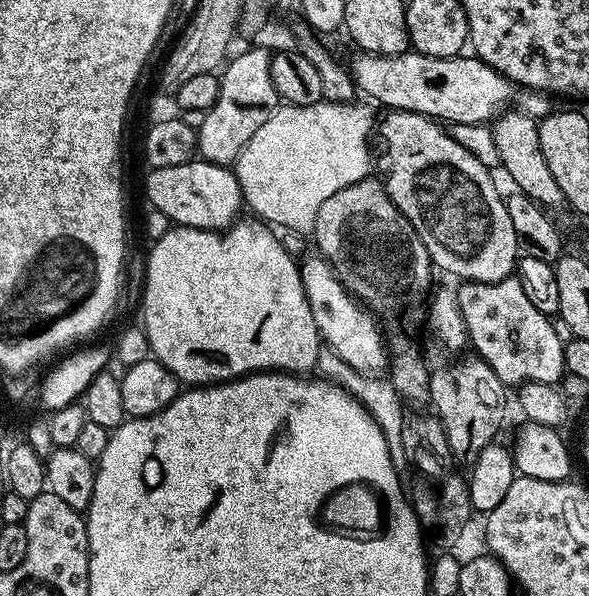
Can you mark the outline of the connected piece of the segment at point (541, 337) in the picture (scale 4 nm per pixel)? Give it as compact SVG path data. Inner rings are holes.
M511 276L499 282L467 282L463 281L462 286L456 290L460 315L467 325L467 336L469 345L473 353L479 358L483 358L500 376L502 383L507 388L517 388L523 382L548 382L558 384L566 374L564 364L564 338L558 335L559 327L553 326L551 319L547 315L536 312L536 307L528 301L528 295L524 288L520 288L520 280L517 276Z

